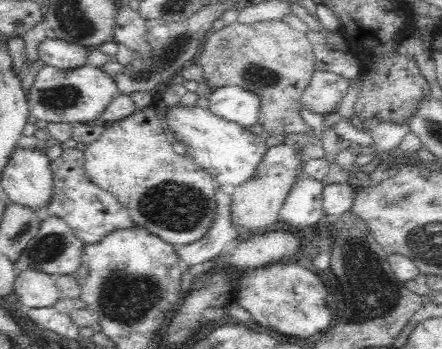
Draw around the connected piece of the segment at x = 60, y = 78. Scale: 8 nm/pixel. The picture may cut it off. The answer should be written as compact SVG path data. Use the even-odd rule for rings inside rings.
M88 63L74 69L44 65L36 75L34 85L26 93L30 115L48 123L64 122L70 125L99 122L102 111L118 94L118 86L113 76Z

